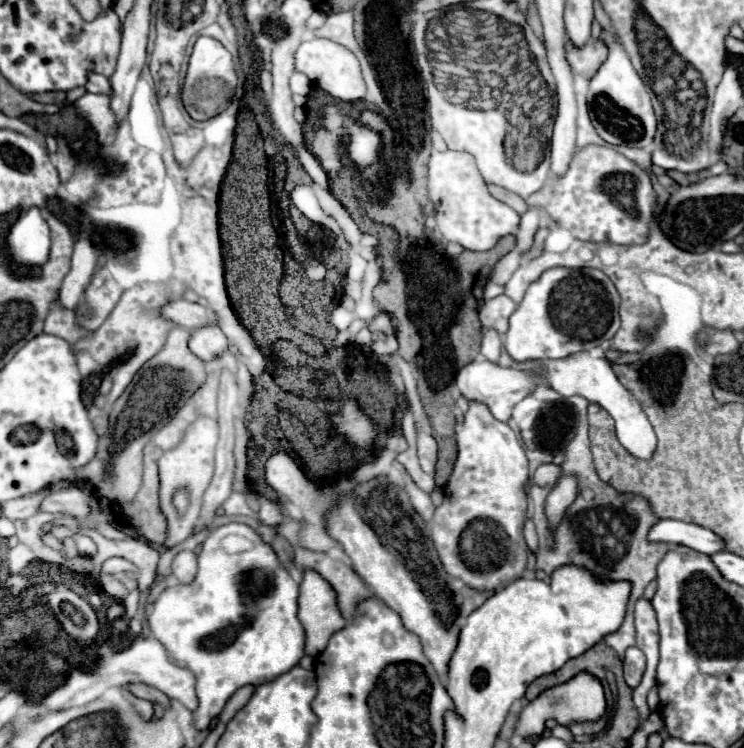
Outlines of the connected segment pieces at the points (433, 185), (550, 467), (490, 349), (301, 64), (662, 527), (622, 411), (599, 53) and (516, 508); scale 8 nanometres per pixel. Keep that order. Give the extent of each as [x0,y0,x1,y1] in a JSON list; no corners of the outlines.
[[428,152,520,250],[534,462,560,486],[480,330,502,364],[294,38,366,102],[648,520,724,554],[544,352,656,458],[568,40,608,78],[432,402,530,592]]

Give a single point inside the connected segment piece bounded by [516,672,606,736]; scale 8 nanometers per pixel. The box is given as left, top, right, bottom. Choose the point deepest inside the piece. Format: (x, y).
(582, 698)

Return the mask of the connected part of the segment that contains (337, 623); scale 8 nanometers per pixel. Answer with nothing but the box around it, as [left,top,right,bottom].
[298,568,346,656]

